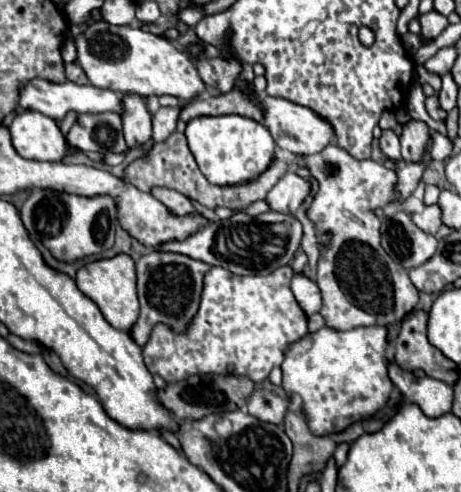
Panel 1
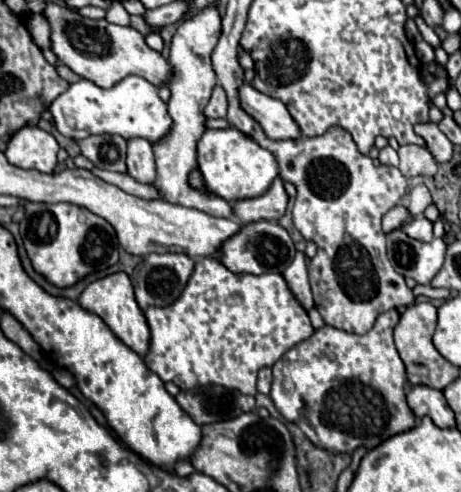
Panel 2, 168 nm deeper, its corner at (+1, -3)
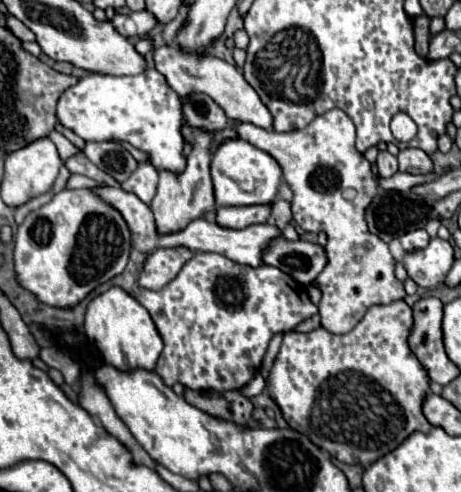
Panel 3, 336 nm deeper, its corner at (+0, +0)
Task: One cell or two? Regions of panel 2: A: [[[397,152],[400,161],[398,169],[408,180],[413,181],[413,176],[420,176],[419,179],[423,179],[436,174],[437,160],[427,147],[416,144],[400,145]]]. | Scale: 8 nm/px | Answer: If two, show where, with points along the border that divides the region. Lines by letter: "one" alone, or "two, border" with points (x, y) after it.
A: one

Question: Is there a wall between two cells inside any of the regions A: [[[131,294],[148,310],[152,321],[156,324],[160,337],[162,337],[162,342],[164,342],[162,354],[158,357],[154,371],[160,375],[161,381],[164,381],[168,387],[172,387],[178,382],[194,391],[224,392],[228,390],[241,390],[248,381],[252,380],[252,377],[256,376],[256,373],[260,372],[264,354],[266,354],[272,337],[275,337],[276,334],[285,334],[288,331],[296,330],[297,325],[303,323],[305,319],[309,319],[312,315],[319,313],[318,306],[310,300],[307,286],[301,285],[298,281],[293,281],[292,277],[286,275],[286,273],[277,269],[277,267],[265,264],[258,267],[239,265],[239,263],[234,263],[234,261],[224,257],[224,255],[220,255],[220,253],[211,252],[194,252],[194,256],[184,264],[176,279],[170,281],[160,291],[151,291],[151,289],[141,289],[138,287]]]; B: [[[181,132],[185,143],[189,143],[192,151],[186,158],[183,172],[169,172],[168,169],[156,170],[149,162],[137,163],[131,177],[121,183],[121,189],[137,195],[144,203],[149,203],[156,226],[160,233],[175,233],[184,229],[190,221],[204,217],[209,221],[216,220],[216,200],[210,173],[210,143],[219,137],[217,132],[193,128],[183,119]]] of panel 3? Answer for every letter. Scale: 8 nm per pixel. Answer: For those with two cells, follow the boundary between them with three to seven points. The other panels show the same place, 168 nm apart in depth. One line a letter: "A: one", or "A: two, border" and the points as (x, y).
A: one
B: two, border (159, 170), (156, 189), (150, 203)

